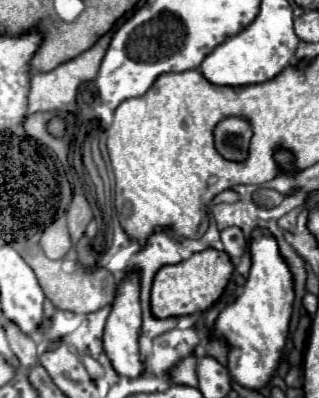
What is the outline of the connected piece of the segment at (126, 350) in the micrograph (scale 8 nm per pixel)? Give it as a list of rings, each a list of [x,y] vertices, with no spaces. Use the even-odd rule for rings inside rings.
[[[128,273],[128,277],[118,283],[116,299],[114,299],[110,317],[106,321],[106,329],[104,329],[104,351],[106,351],[114,371],[120,377],[128,377],[128,379],[138,379],[144,373],[144,363],[138,355],[138,337],[140,337],[140,325],[142,325],[138,287],[140,287],[140,283],[138,283],[136,273]]]

